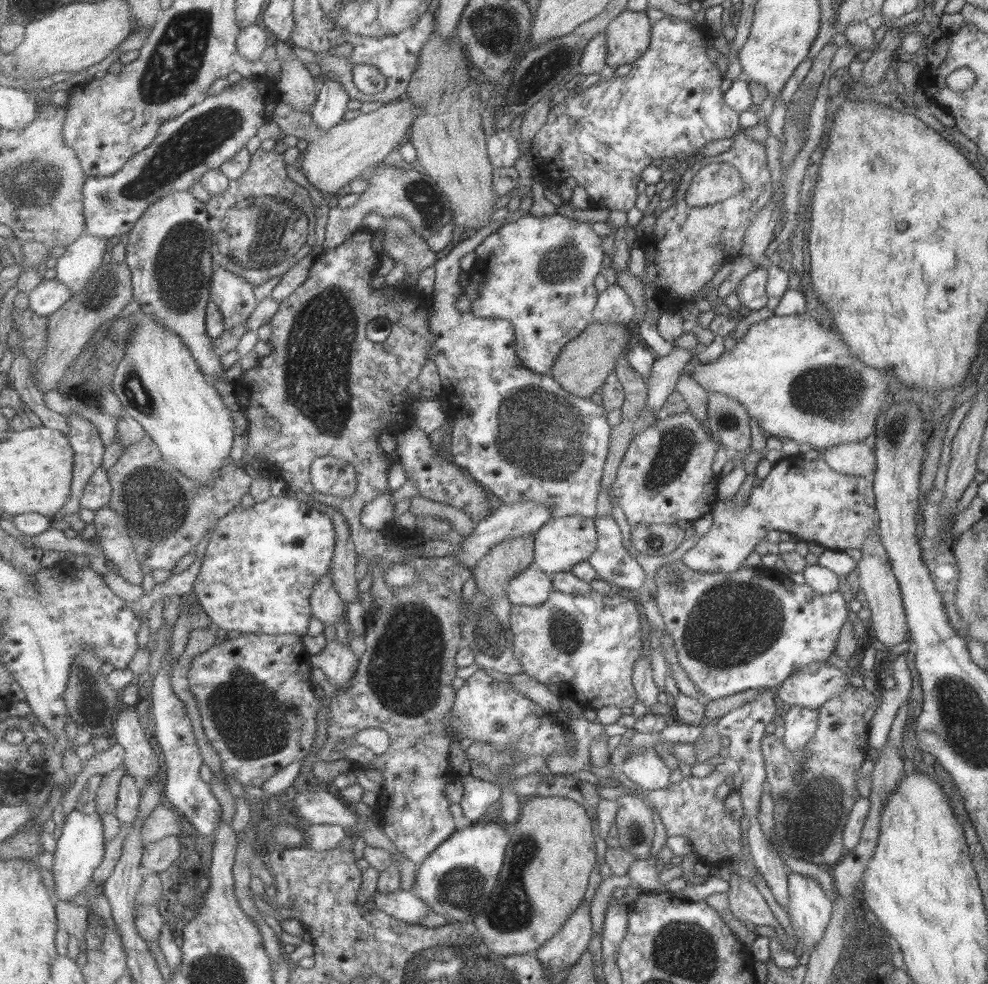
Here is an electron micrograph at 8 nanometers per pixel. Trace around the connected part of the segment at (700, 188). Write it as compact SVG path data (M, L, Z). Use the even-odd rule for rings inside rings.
M710 163L703 166L690 181L686 202L692 206L707 207L744 189L744 180L737 168L730 163Z

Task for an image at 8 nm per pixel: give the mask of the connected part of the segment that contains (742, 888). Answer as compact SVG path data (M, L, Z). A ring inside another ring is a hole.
M732 878L732 890L730 891L730 912L739 921L750 921L754 925L769 925L780 929L780 922L770 911L762 894L752 882L746 878Z

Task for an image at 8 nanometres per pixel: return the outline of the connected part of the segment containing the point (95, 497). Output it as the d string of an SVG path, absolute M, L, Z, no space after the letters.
M100 467L87 485L81 501L82 507L95 513L106 511L111 507L113 491L110 472L106 467Z

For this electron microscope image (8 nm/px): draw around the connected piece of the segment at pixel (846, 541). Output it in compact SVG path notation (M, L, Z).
M794 450L776 462L762 484L752 489L746 506L739 507L732 501L720 501L719 498L711 513L714 524L709 532L698 539L697 544L690 548L681 562L696 572L730 572L738 571L744 566L750 553L754 552L760 539L766 538L770 531L790 533L794 539L814 542L826 549L846 551L858 549L871 530L878 529L879 516L875 508L875 495L872 478L843 475L832 470L822 456L813 460L804 459Z

